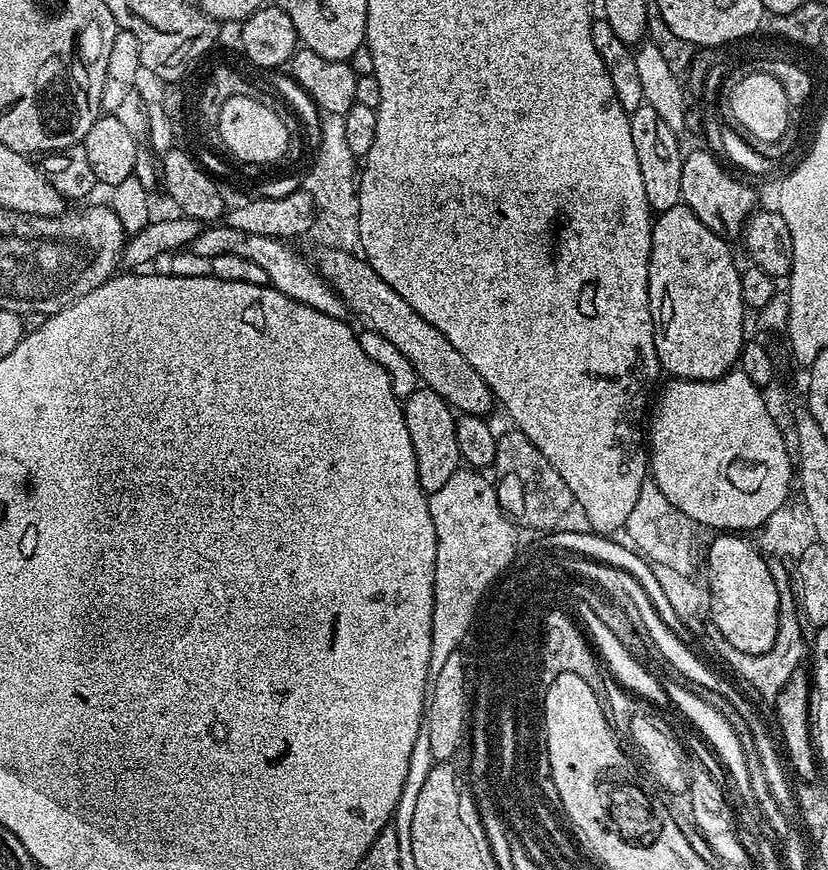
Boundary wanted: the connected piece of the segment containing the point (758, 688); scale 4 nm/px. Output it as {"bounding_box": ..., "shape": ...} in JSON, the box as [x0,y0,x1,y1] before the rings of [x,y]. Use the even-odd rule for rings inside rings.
{"bounding_box":[705,561,808,701],"shape":[[[771,561],[767,564],[770,576],[776,586],[778,594],[778,634],[775,635],[774,645],[770,650],[762,654],[746,654],[723,638],[722,632],[716,624],[709,623],[705,629],[706,638],[713,652],[746,684],[748,684],[760,697],[775,701],[776,696],[781,692],[782,686],[789,681],[793,674],[799,671],[803,658],[808,654],[808,641],[804,636],[804,623],[799,613],[799,603],[795,594],[794,580],[789,567],[779,561]]]}

